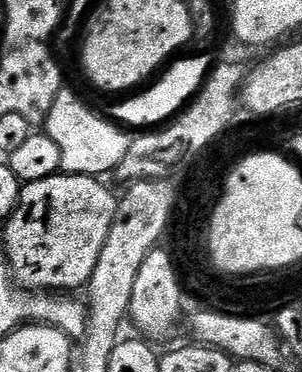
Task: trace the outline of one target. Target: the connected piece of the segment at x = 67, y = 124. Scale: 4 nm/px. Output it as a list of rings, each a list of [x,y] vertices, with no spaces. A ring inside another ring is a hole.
[[[63,87],[56,95],[56,103],[52,103],[52,111],[48,111],[44,122],[44,132],[56,143],[56,147],[60,147],[63,174],[80,177],[98,177],[102,173],[110,175],[127,155],[131,134],[126,134],[129,132],[113,120],[103,117],[93,113],[70,87]]]

